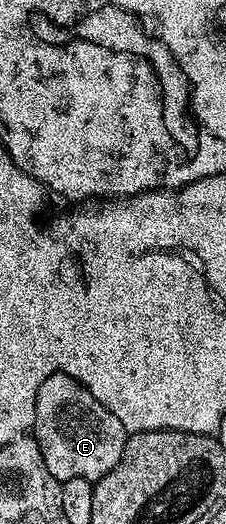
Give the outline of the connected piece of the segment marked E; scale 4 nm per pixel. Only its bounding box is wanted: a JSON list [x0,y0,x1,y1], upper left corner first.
[33,373,129,483]

